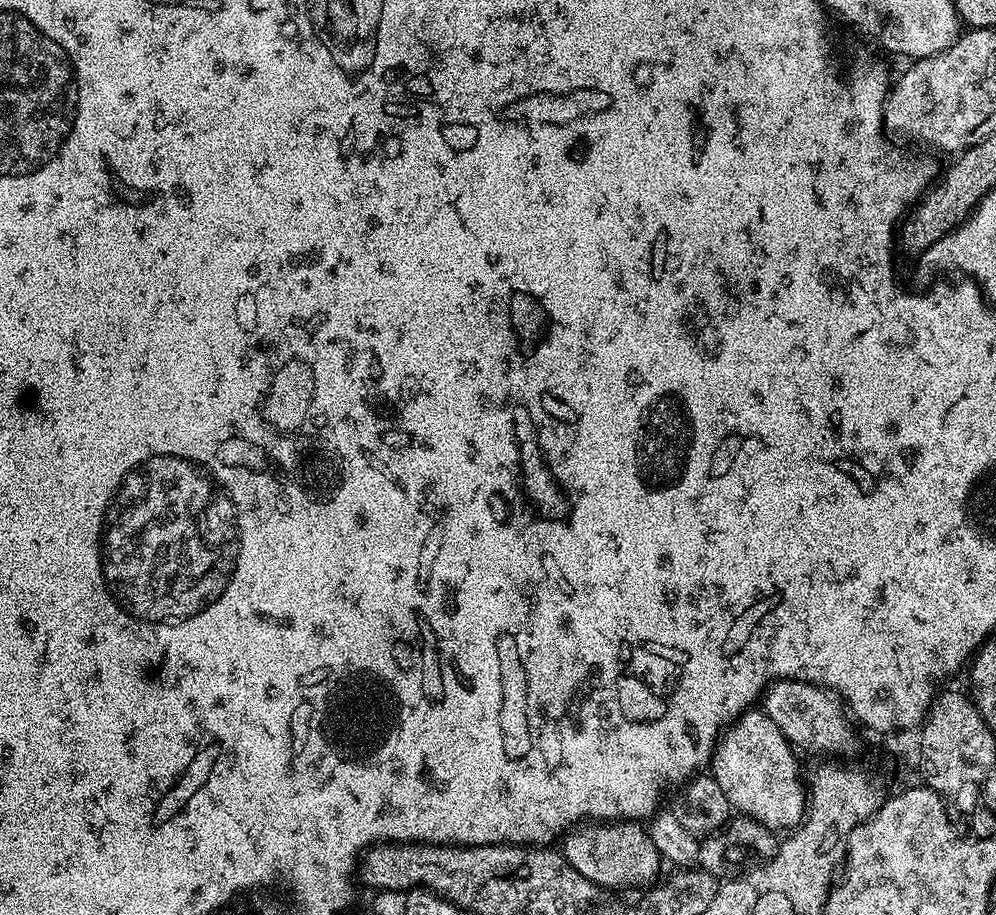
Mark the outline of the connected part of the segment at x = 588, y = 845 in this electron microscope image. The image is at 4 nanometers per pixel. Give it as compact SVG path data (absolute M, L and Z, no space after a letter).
M630 820L592 822L587 826L577 827L563 837L562 851L564 863L574 866L574 870L578 870L584 878L590 878L590 882L594 882L597 889L600 890L604 890L604 888L642 888L641 890L644 890L655 885L662 876L660 851L654 846L647 831L639 823Z

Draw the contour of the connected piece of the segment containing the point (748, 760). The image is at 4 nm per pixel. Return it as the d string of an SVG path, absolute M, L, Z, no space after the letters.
M746 710L723 733L712 754L710 774L722 786L722 794L729 805L749 820L757 820L773 830L791 830L800 823L806 811L806 784L800 781L800 760L797 749L787 740L782 730L763 710Z

